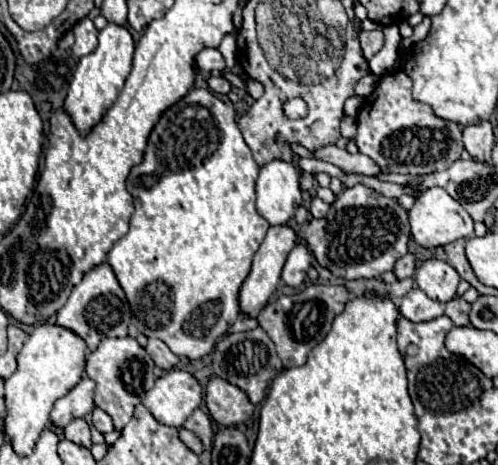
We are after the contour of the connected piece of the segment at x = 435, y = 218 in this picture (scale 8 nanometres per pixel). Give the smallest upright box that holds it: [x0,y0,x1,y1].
[409,187,473,249]

